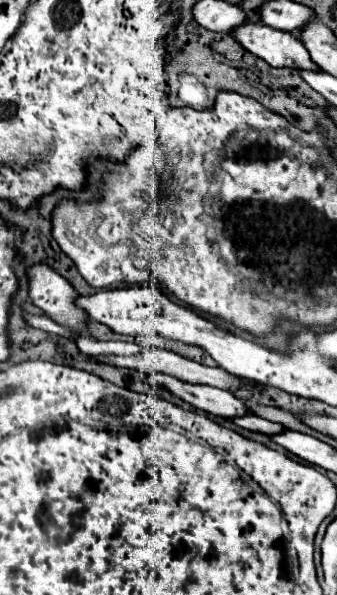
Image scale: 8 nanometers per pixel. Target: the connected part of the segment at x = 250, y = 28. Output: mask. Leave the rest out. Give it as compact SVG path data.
M248 21L232 29L232 37L236 37L236 41L244 45L244 49L248 49L256 57L262 57L272 67L320 71L308 57L304 45L300 45L300 39L294 37L292 33L284 33L268 25Z

